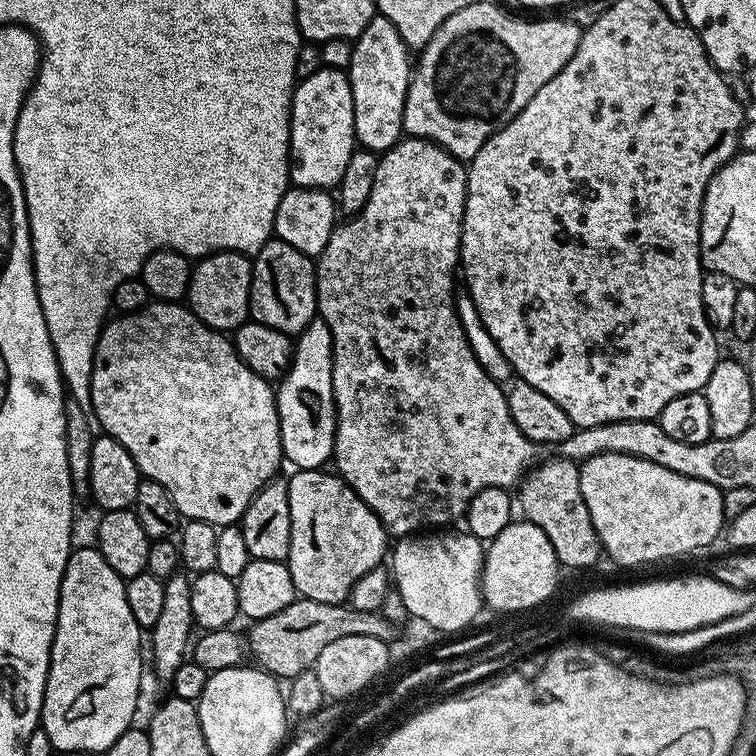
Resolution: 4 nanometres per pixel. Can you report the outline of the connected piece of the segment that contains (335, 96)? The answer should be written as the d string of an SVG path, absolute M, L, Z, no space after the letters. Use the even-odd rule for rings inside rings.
M323 67L310 74L310 78L299 81L292 89L288 125L289 181L298 188L335 189L350 162L350 154L358 147L354 130L354 98L347 71Z

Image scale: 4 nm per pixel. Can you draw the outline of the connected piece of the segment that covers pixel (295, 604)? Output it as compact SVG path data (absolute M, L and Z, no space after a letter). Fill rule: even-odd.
M297 598L286 606L286 610L278 610L278 614L270 614L270 618L251 621L252 629L246 632L246 648L257 665L265 672L277 678L291 678L309 671L315 665L318 654L330 646L330 642L338 642L338 638L365 636L392 642L396 636L397 625L380 612L354 610L347 603L327 604Z

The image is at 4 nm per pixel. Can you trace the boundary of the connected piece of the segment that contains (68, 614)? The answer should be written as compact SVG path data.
M89 546L89 548L77 547L70 554L70 558L66 562L66 570L62 578L62 590L60 591L60 605L58 606L58 618L56 619L56 633L54 634L54 642L52 643L52 653L50 654L50 666L48 667L48 681L46 682L46 690L44 691L44 705L40 711L40 724L42 730L50 738L53 749L57 753L60 752L100 752L107 753L110 746L114 746L114 742L118 742L118 738L127 728L133 727L136 716L136 703L140 700L140 679L144 676L144 668L146 672L146 660L140 657L140 636L142 629L138 626L138 622L134 622L134 614L130 611L130 602L126 602L126 580L125 577L119 576L110 566L110 562L106 562L106 558L102 558L99 548Z

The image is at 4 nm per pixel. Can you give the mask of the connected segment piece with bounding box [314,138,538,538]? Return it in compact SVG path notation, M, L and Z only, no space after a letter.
M401 138L393 148L389 148L387 152L380 156L378 162L378 170L374 174L374 190L370 190L370 198L366 202L366 206L361 212L355 216L345 219L343 222L337 223L336 228L330 234L330 242L326 242L326 250L322 250L322 254L315 257L314 263L316 266L316 311L319 319L326 322L326 326L332 335L332 357L334 358L334 370L332 371L332 385L334 386L334 402L336 403L336 451L334 453L335 471L342 477L344 481L358 494L358 498L362 498L362 502L366 502L366 506L370 506L370 510L374 510L374 514L384 524L384 529L393 537L399 538L411 536L419 533L421 530L432 530L437 526L448 526L451 520L459 521L463 517L464 512L470 506L470 498L474 498L474 494L478 494L478 490L483 488L507 488L515 489L520 481L528 475L530 469L537 463L538 445L530 438L526 438L526 434L522 434L522 430L518 430L518 426L514 422L514 418L510 418L510 406L505 389L501 387L497 381L491 380L486 374L486 370L482 370L482 366L478 362L478 358L474 358L474 354L470 350L470 342L466 338L466 334L460 325L460 319L456 313L456 297L458 288L458 265L460 264L460 227L464 225L464 203L468 197L468 174L465 165L458 158L454 158L444 148L440 148L434 142L429 140L417 140L415 138Z

